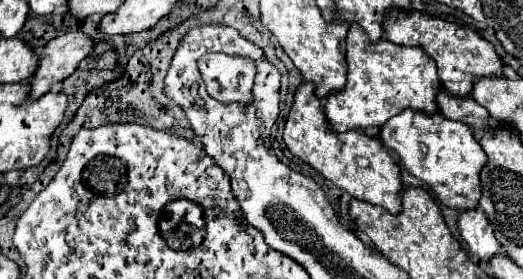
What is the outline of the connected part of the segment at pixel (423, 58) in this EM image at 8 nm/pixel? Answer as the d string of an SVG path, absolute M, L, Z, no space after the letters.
M351 24L347 34L347 64L349 72L345 88L331 92L325 102L325 116L337 132L383 126L403 108L423 110L429 114L439 110L435 96L441 88L441 80L435 62L419 46L397 46L389 40L379 40L375 44L359 24Z

